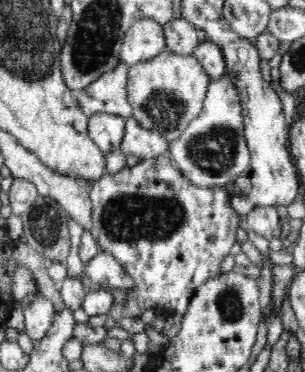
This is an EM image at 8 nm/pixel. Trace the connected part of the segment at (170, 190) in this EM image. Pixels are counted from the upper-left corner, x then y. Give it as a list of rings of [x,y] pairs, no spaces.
[[[168,153],[141,159],[136,166],[125,165],[114,173],[106,171],[94,182],[90,197],[95,226],[93,236],[97,239],[97,245],[125,268],[138,287],[126,293],[123,304],[113,304],[107,316],[109,323],[123,317],[139,318],[145,310],[151,308],[165,318],[183,314],[196,291],[209,279],[221,274],[221,263],[237,242],[239,215],[231,207],[230,194],[221,187],[201,189],[193,185]]]

